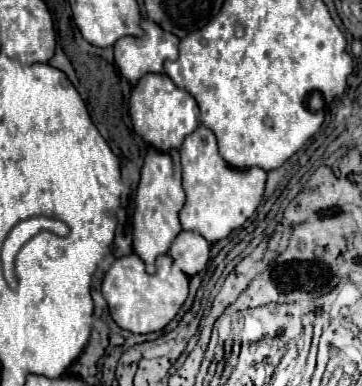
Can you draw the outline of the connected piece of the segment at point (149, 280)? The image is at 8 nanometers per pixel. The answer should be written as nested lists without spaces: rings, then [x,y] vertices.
[[[133,252],[129,256],[117,258],[113,266],[107,270],[101,292],[109,304],[113,320],[135,334],[149,334],[163,330],[181,310],[189,292],[189,276],[183,270],[173,266],[173,258],[169,254],[161,254],[155,260],[155,272],[147,272],[147,264]]]

